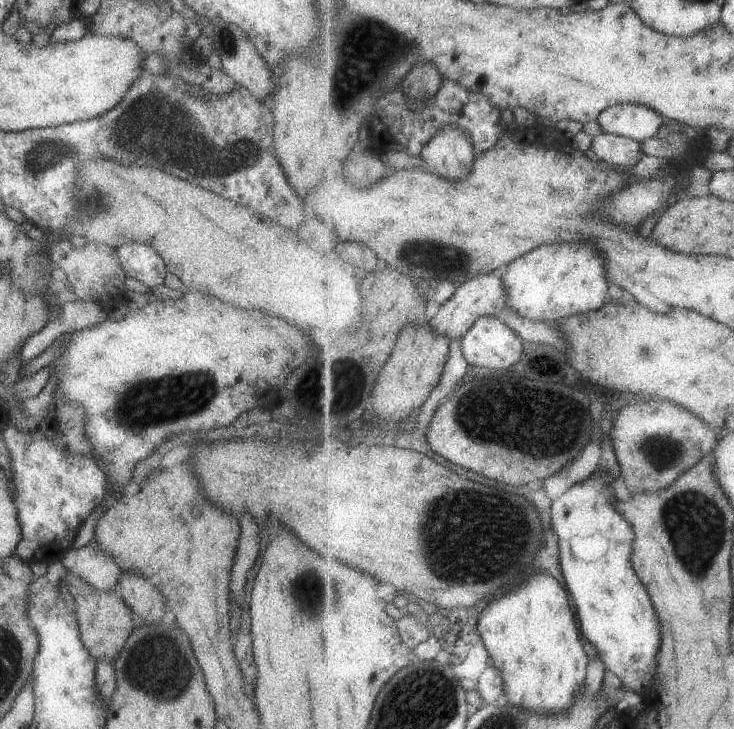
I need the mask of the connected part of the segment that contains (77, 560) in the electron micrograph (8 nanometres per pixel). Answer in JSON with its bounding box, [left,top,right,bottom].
[60,541,122,592]

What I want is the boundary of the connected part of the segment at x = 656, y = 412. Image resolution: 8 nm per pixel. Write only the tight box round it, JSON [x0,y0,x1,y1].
[608,398,718,494]

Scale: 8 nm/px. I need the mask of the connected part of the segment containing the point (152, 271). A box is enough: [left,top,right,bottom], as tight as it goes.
[117,242,167,289]

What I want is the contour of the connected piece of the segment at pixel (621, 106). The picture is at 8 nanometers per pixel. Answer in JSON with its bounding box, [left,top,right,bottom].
[597,103,666,142]

